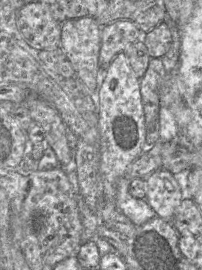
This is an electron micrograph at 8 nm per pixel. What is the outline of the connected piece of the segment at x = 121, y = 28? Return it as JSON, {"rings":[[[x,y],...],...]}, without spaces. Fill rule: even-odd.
{"rings":[[[123,19],[102,26],[99,66],[106,69],[114,57],[131,43],[142,39],[142,31],[133,20]]]}

